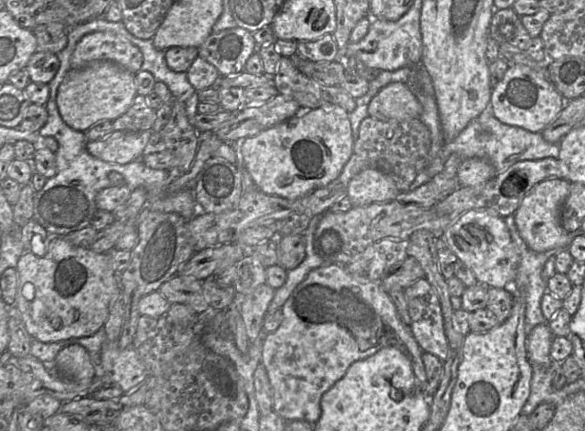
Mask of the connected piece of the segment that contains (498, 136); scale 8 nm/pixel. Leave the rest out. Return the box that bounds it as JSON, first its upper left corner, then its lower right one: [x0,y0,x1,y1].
[411,107,560,189]

